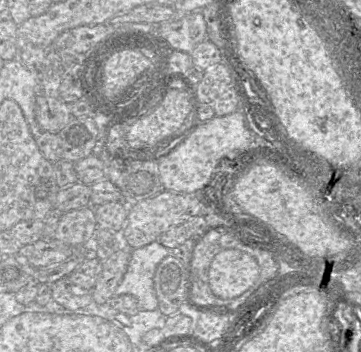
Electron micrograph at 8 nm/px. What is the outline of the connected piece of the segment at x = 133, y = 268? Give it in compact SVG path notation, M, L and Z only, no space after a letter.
M158 240L131 250L127 271L115 290L115 296L134 296L144 311L157 309L154 274L158 264L169 254L171 249L163 246Z

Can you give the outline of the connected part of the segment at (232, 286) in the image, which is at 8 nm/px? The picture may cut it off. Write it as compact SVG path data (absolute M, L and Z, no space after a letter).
M221 250L212 260L208 270L208 283L214 296L234 299L255 284L260 267L254 257L237 250Z

